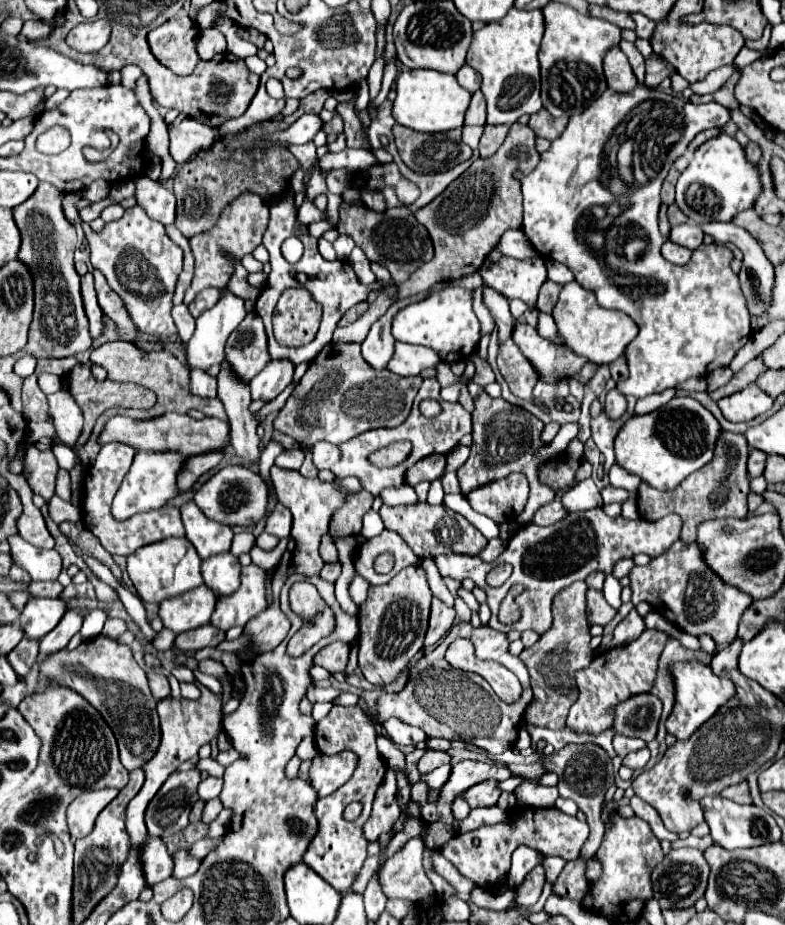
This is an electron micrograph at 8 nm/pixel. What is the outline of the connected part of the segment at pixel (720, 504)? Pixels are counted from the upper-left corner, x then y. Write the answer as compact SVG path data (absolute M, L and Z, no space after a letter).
M720 431L716 439L714 457L710 463L694 471L690 477L686 477L676 489L672 491L658 491L650 487L648 483L640 483L638 487L638 513L644 519L662 519L670 513L676 513L682 517L682 531L680 539L684 543L696 541L696 527L702 521L718 519L718 517L746 517L746 497L750 493L750 477L746 473L746 459L748 459L748 443L744 435Z

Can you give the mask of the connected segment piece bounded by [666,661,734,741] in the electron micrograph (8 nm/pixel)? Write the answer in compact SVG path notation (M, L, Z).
M698 661L672 665L672 675L676 683L676 705L666 721L666 729L678 741L686 741L704 721L714 715L714 711L718 711L722 703L730 699L730 695L734 695L734 685L726 677L714 677L710 667Z

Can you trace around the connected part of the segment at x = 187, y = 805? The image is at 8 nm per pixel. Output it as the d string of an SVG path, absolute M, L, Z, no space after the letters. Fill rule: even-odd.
M196 769L176 771L164 781L164 785L146 807L144 819L150 835L168 837L188 825L188 813L194 801L198 801L198 783L200 773Z

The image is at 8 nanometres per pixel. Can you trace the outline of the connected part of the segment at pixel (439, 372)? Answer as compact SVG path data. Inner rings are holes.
M438 363L438 365L436 365L436 379L438 379L438 383L440 383L442 387L458 381L458 377L454 377L454 373L450 371L450 365L448 365L448 363Z

